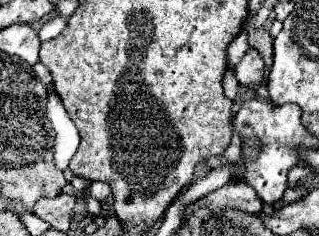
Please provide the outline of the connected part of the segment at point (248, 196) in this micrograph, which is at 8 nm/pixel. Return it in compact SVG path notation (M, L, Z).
M232 178L222 188L210 192L204 198L198 198L190 206L186 206L184 208L184 218L188 218L192 212L196 212L196 208L208 208L208 210L234 208L234 210L256 214L256 212L262 210L262 200L252 190L252 186L248 186L246 182L240 182L240 180Z

